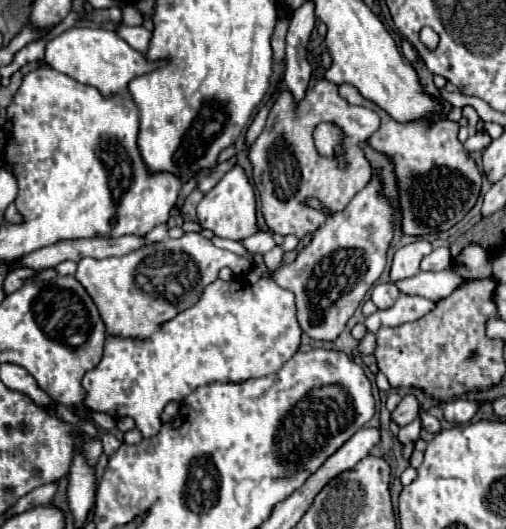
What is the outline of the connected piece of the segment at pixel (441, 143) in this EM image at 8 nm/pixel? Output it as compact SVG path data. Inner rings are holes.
M341 85L341 97L351 101L353 105L373 109L381 117L381 127L369 137L369 143L395 161L401 189L403 233L429 235L437 231L447 231L473 209L481 191L483 173L477 161L465 153L461 141L457 139L457 123L449 119L443 119L435 125L427 125L423 121L397 123L383 109L363 99L361 93L349 85Z

